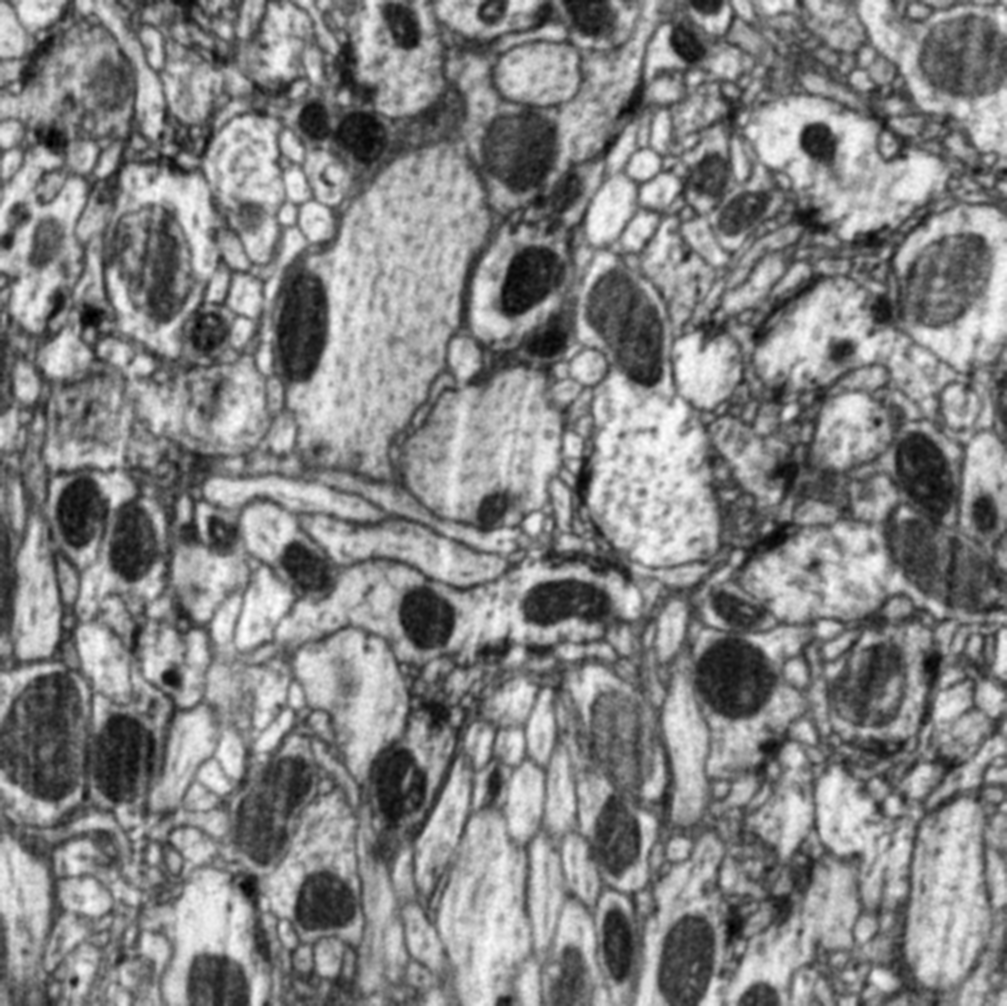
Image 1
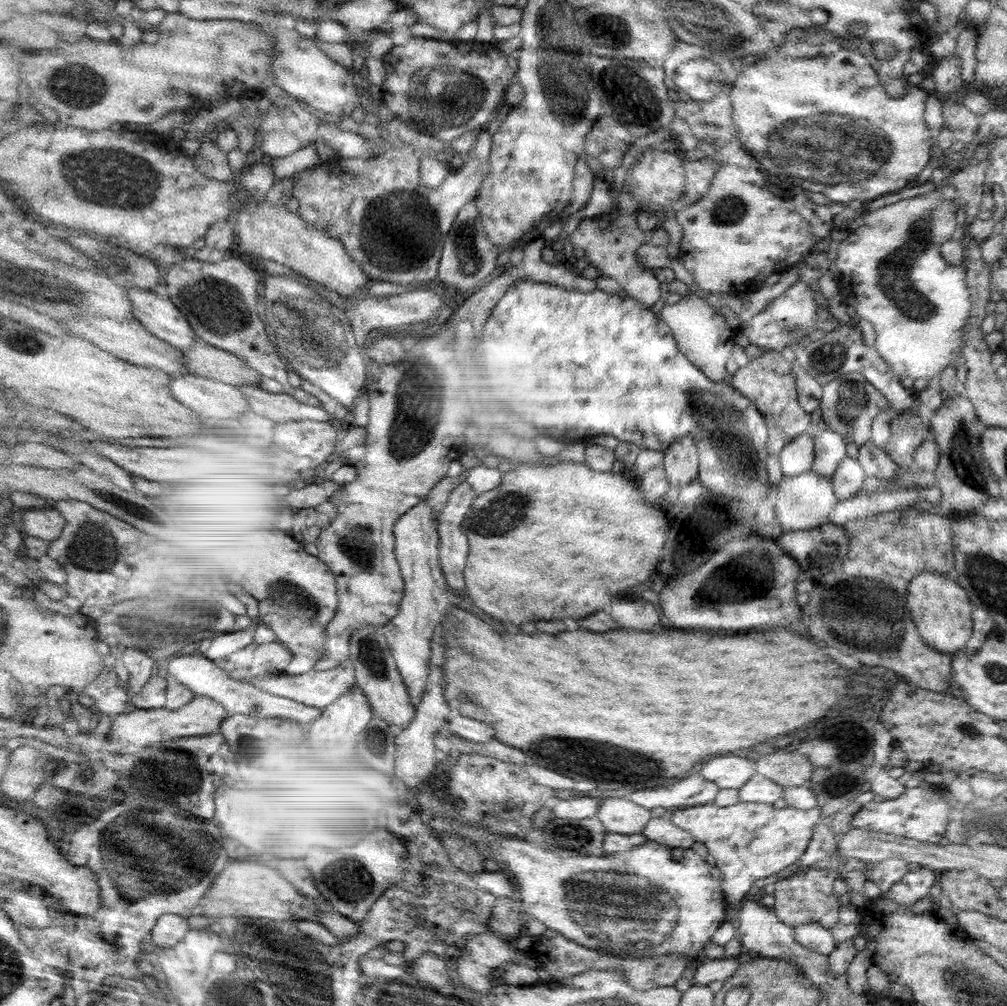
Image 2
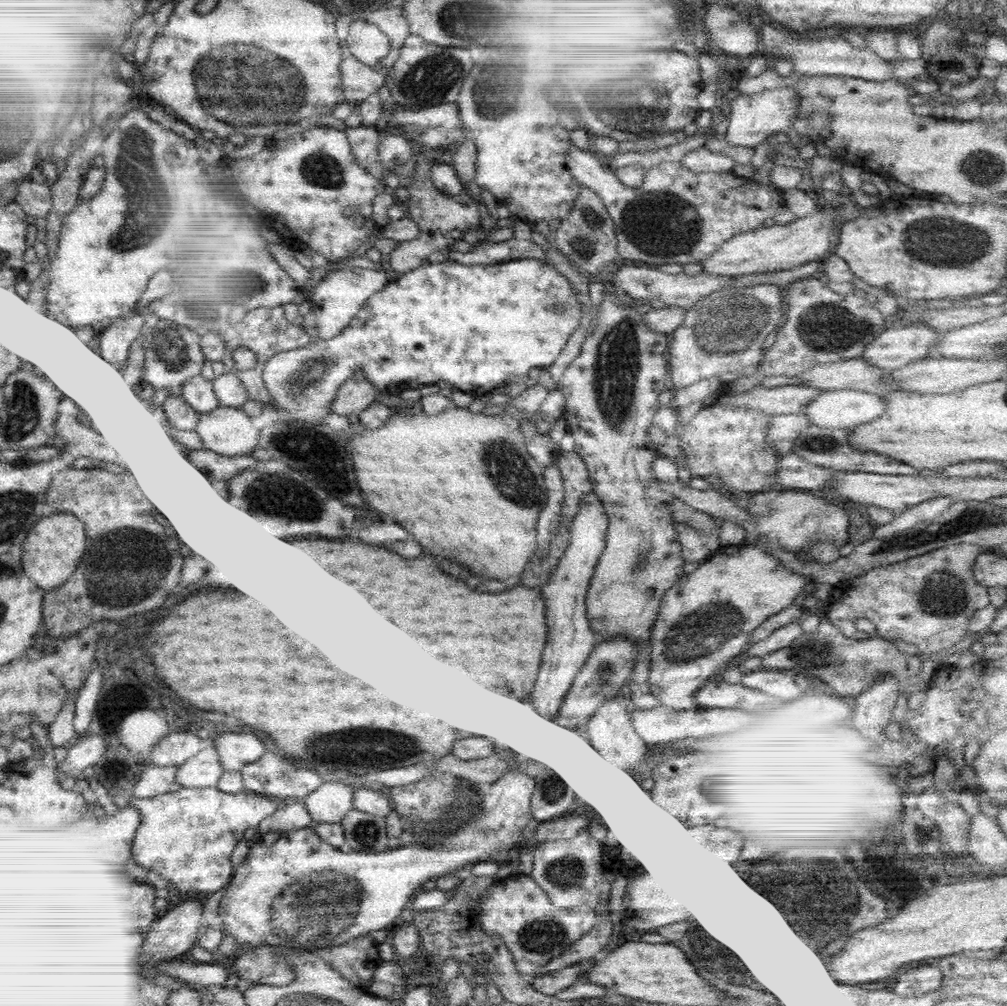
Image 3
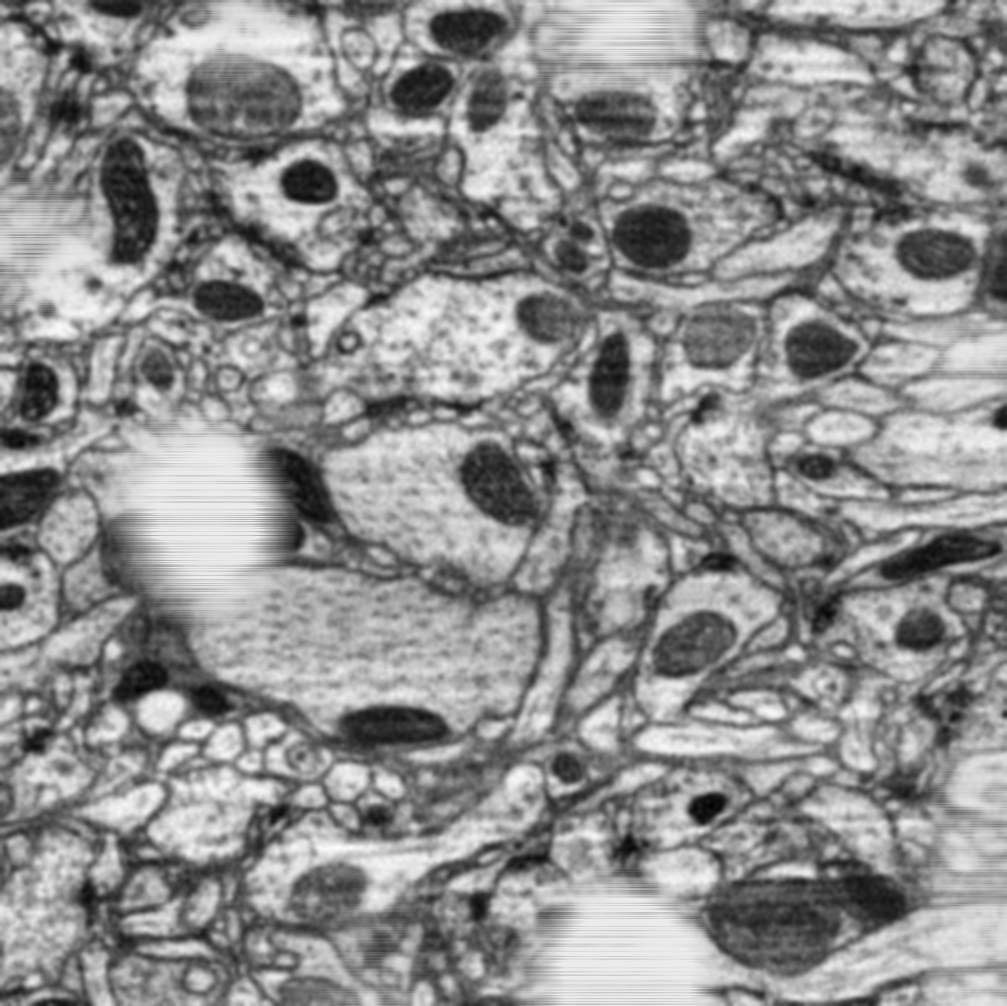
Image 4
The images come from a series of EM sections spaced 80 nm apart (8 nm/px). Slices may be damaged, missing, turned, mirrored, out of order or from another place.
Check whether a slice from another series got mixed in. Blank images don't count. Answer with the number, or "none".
none

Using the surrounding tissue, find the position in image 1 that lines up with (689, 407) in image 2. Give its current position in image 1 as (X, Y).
(637, 372)

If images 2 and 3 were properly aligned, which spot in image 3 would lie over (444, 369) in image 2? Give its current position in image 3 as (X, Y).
(596, 336)

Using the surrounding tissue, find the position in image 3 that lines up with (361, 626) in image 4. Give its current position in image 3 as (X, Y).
(381, 601)

